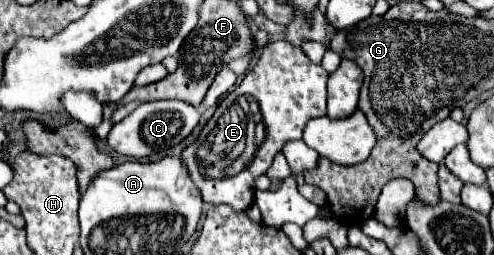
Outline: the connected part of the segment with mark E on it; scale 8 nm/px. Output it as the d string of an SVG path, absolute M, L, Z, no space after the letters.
M288 41L268 43L256 65L244 75L242 83L218 103L216 113L208 119L196 141L182 151L182 161L186 163L194 183L200 187L202 199L210 205L228 205L234 211L246 211L254 201L254 179L268 171L282 145L290 139L302 139L304 125L314 117L326 115L326 79L328 73L324 67L312 63L300 47Z

